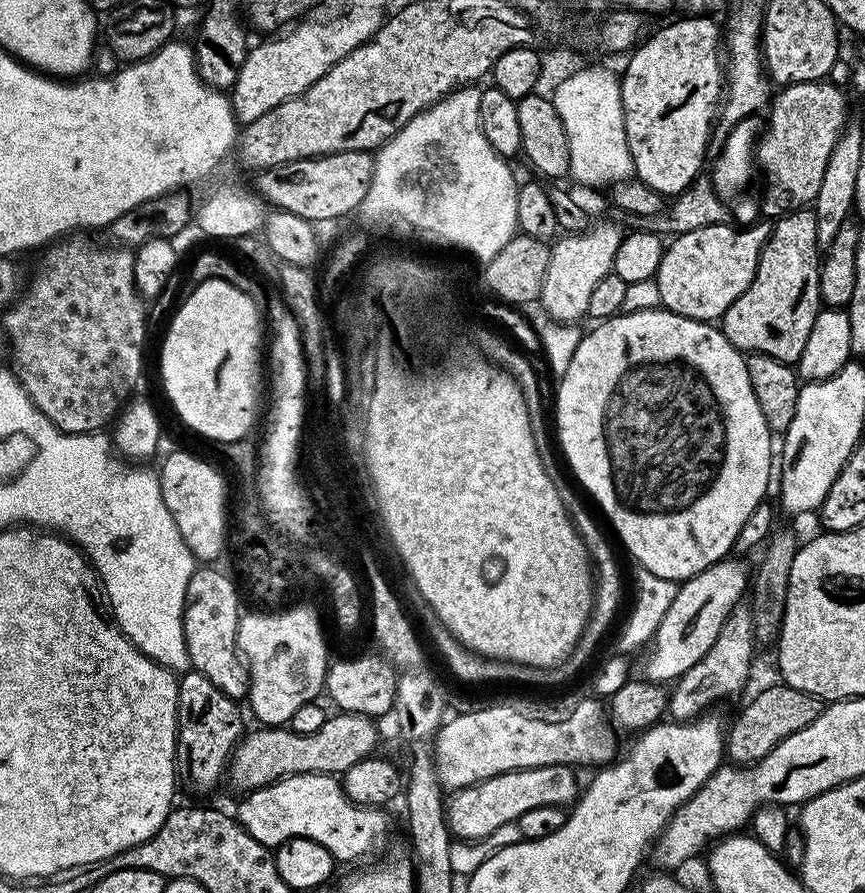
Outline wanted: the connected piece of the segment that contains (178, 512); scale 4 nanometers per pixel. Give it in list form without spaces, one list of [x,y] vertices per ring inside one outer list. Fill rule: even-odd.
[[[172,452],[164,460],[164,465],[158,468],[160,477],[160,489],[162,490],[162,502],[166,502],[166,510],[170,510],[170,518],[174,518],[174,526],[178,526],[178,534],[182,534],[182,542],[186,542],[186,546],[192,551],[193,557],[200,562],[216,562],[216,559],[224,552],[224,543],[229,543],[230,532],[228,536],[228,496],[224,493],[224,480],[207,464],[204,460],[199,460],[196,456],[191,456],[188,452]]]

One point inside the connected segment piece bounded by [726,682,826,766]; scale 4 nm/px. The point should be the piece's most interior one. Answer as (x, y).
(775, 713)

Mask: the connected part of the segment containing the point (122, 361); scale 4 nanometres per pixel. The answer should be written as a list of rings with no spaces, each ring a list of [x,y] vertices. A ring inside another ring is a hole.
[[[69,234],[57,239],[51,246],[45,247],[39,253],[40,265],[36,273],[31,273],[26,287],[17,296],[16,301],[2,314],[4,332],[8,335],[8,344],[12,347],[12,372],[15,383],[24,388],[30,402],[47,420],[60,429],[61,432],[99,433],[124,408],[126,401],[133,395],[132,387],[140,380],[140,371],[144,368],[144,331],[148,324],[144,321],[145,297],[140,295],[134,282],[134,252],[123,246],[113,246],[111,243],[99,244],[91,240],[88,234]]]

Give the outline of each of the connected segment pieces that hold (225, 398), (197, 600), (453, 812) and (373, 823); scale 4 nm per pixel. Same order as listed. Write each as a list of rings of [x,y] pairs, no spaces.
[[[207,280],[195,285],[193,292],[184,300],[184,305],[176,312],[168,333],[164,336],[164,345],[160,348],[160,376],[164,379],[164,392],[172,403],[174,411],[180,415],[180,420],[188,428],[193,428],[200,436],[208,440],[216,440],[220,444],[229,443],[232,440],[247,437],[252,431],[252,423],[256,420],[256,391],[260,388],[260,320],[262,324],[262,312],[258,309],[257,301],[251,300],[246,293],[238,290],[238,286],[230,286],[225,280]]]
[[[200,566],[188,583],[188,599],[184,610],[184,641],[190,654],[191,671],[206,674],[222,694],[237,702],[247,701],[250,678],[240,649],[236,646],[242,615],[236,584],[216,566]]]
[[[567,764],[519,768],[517,772],[498,774],[469,788],[453,791],[446,804],[449,833],[453,837],[461,836],[464,842],[484,840],[494,834],[498,826],[515,824],[518,818],[522,818],[522,814],[526,814],[526,810],[534,810],[537,806],[564,808],[571,805],[578,796],[576,776],[572,772],[575,771]]]
[[[319,772],[318,774],[298,774],[275,780],[265,788],[255,788],[243,797],[240,809],[234,812],[240,825],[250,834],[250,838],[258,838],[267,848],[277,849],[290,838],[310,838],[326,850],[330,850],[333,861],[356,860],[376,848],[384,840],[388,832],[388,816],[384,808],[367,808],[355,804],[344,792],[344,785],[335,775]]]

